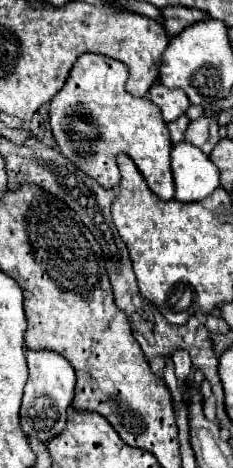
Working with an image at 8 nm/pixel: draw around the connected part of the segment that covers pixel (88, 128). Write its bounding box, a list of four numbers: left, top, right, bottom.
[49,54,191,198]

